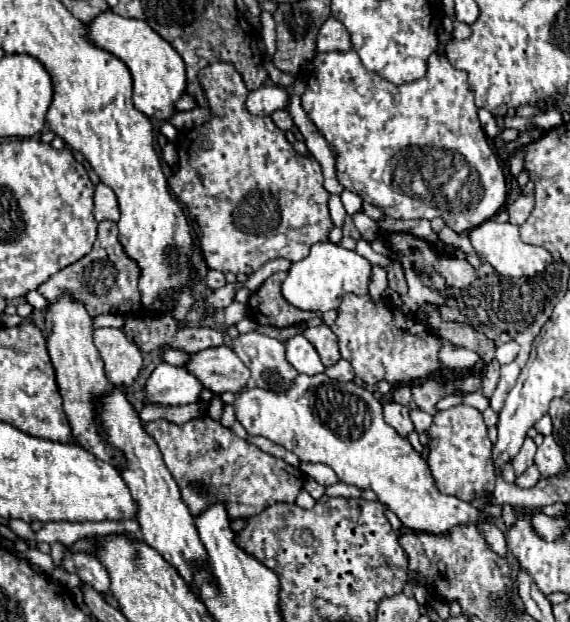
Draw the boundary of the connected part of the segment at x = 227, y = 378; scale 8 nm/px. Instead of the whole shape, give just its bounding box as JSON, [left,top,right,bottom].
[184,345,250,395]

